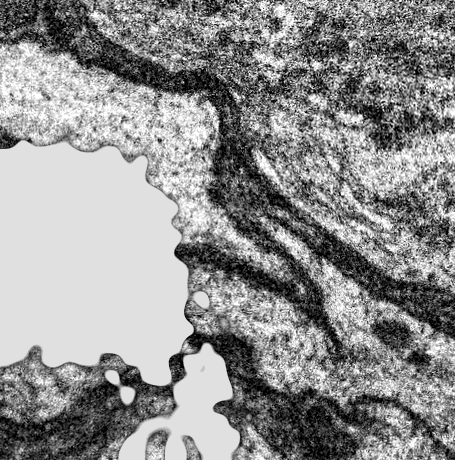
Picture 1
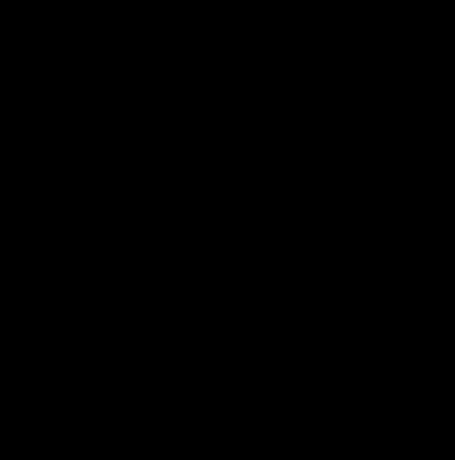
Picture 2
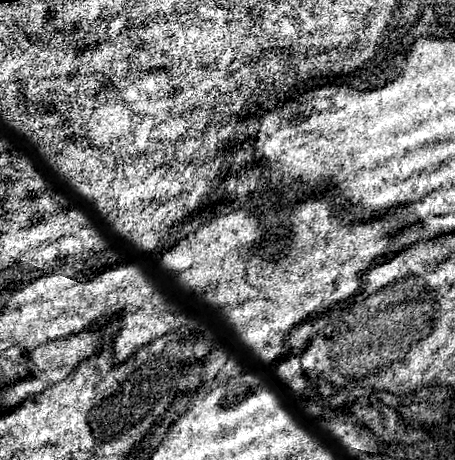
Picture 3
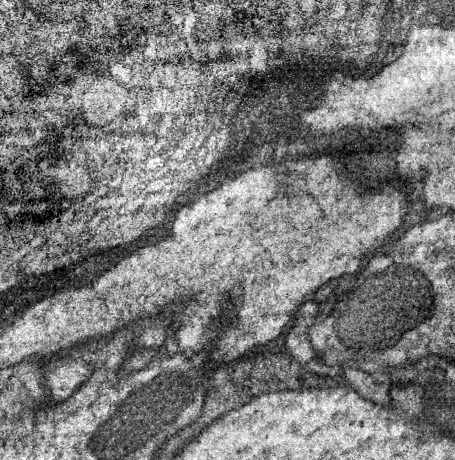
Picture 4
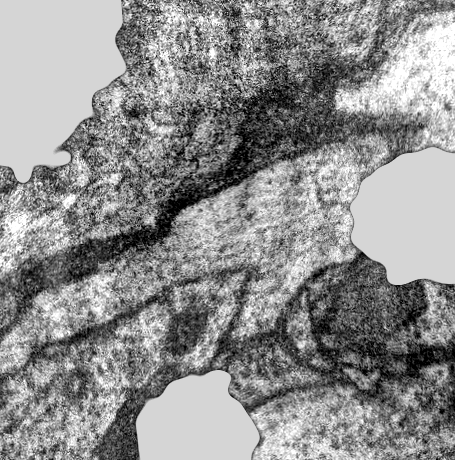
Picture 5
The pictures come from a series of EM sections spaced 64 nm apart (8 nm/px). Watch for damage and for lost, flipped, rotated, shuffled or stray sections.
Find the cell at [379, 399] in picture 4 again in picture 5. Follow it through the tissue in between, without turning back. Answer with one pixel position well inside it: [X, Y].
[364, 381]

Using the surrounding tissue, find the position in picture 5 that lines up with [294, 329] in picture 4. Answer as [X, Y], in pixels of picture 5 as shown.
[290, 322]

